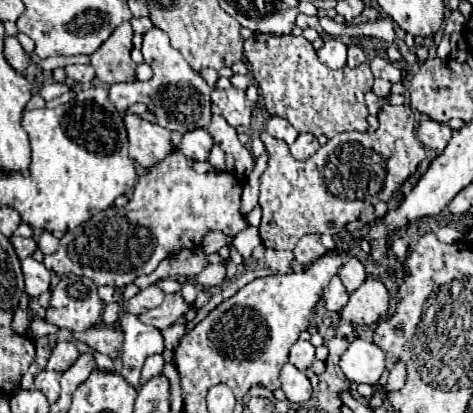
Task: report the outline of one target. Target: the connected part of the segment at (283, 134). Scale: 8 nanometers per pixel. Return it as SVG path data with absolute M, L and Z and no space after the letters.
M271 116L267 122L267 132L279 140L285 140L287 144L293 144L297 138L297 132L293 126L289 126L289 122L285 122L285 118L277 118Z

